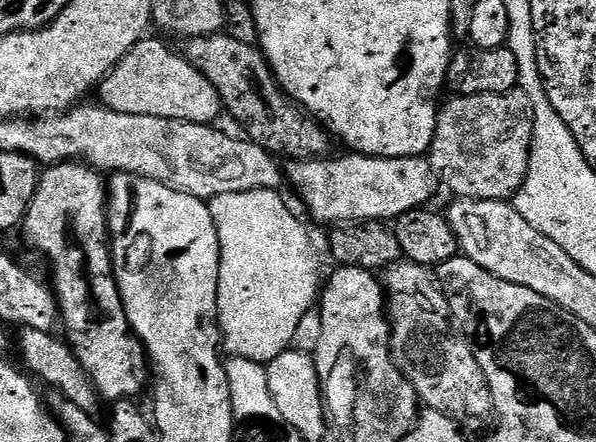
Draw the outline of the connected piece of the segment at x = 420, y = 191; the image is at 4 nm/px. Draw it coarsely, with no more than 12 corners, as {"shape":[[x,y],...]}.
{"shape":[[429,157],[291,161],[284,174],[326,228],[431,205]]}

